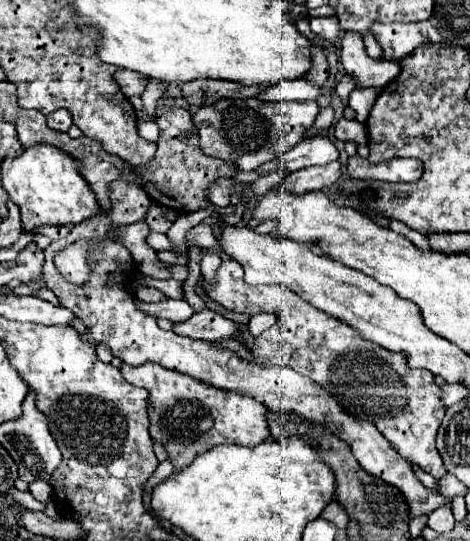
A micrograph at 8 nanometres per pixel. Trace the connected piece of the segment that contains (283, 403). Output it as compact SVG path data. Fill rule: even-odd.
M122 176L118 182L110 184L110 200L112 200L112 210L108 214L100 212L98 216L76 224L72 228L70 236L66 236L58 242L52 242L44 250L46 252L44 282L58 296L60 304L64 308L68 308L70 312L74 312L76 318L80 318L84 322L84 326L86 326L86 332L82 334L84 342L90 342L90 346L94 346L94 348L100 344L108 346L112 356L120 358L124 364L130 364L130 366L142 366L146 362L156 362L164 368L178 370L182 374L190 374L196 380L218 386L222 390L232 390L238 394L252 396L254 400L270 406L272 412L276 412L276 414L292 410L292 412L300 414L302 418L326 422L330 432L334 432L338 438L342 438L344 442L348 442L352 446L358 464L368 474L372 474L372 476L384 480L386 484L394 486L396 490L400 490L400 494L404 496L404 502L408 506L410 518L428 516L440 506L452 508L452 502L448 498L444 498L440 492L434 492L434 490L428 490L422 486L422 482L412 472L412 466L386 442L386 438L376 430L376 426L372 422L360 422L360 420L352 418L350 414L346 414L342 410L342 406L338 406L338 402L334 398L330 398L310 378L306 378L290 368L262 366L256 362L242 360L234 352L220 348L214 342L196 340L196 338L182 338L182 336L174 334L172 330L166 332L166 330L158 328L156 318L142 314L136 308L134 294L116 286L118 282L124 282L130 276L134 276L136 268L132 264L130 252L118 242L108 242L106 232L108 232L108 226L114 226L114 224L132 224L132 222L144 220L152 200L148 198L148 194L142 190L140 184L128 184L126 176ZM78 240L96 240L98 242L98 256L90 258L90 280L84 284L72 284L72 282L64 280L64 276L56 270L54 265L56 253Z

